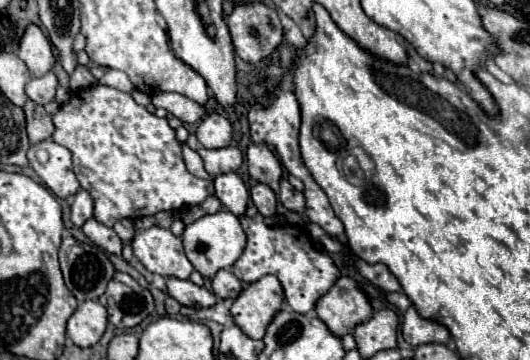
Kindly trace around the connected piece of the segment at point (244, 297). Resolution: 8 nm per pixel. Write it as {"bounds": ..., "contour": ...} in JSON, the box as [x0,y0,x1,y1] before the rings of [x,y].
{"bounds":[232,275,284,339],"contour":[[[264,275],[260,281],[256,283],[250,283],[234,301],[232,305],[232,317],[236,321],[236,325],[252,339],[262,339],[264,333],[266,333],[266,327],[270,325],[272,317],[282,309],[284,305],[284,291],[282,291],[282,285],[280,281],[274,277],[274,275]]]}

